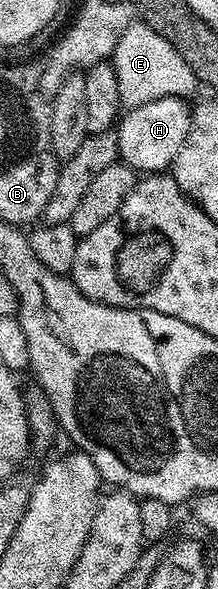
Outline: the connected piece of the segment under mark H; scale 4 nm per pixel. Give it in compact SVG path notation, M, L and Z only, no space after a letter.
M165 98L128 109L118 119L115 139L119 158L136 172L163 172L181 152L191 127L192 107L182 98Z

